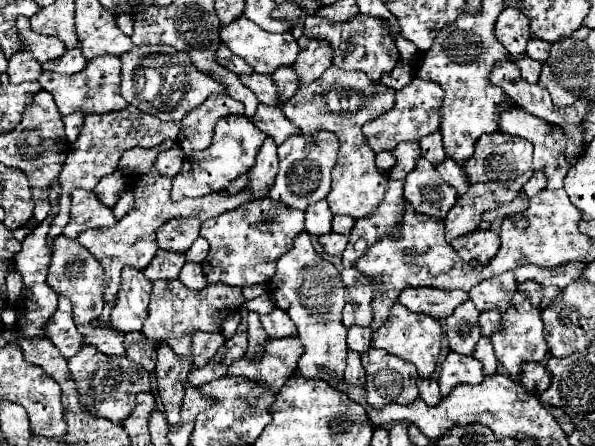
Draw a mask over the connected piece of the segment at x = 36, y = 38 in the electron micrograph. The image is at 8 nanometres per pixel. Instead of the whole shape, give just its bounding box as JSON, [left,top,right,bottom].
[17,17,67,63]

